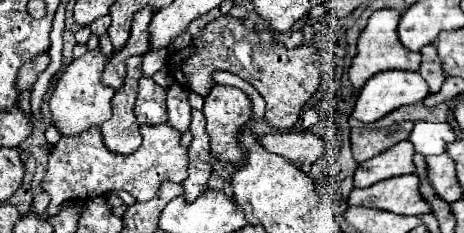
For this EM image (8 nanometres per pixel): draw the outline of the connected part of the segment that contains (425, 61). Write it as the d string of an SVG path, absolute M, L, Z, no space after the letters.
M428 44L420 52L422 52L422 64L420 64L418 74L426 80L430 92L438 92L440 90L440 84L444 80L444 70L442 70L440 60L436 64L436 46L434 44Z

